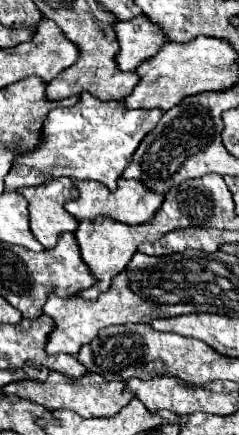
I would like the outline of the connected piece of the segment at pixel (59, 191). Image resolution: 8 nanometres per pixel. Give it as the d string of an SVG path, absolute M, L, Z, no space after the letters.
M68 177L18 191L28 199L30 229L46 249L52 249L64 231L78 229L78 221L64 209L66 201L78 197L78 189Z

